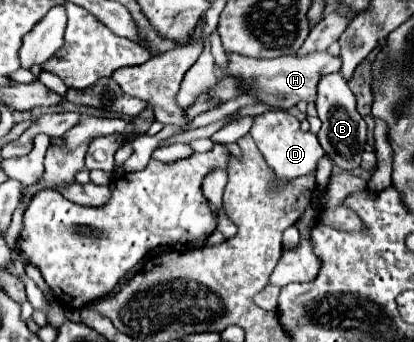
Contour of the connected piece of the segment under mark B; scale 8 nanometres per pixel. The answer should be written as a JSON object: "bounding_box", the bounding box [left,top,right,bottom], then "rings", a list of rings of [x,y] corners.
{"bounding_box":[316,73,366,171],"rings":[[[340,73],[324,75],[320,79],[316,109],[318,109],[318,117],[322,121],[318,139],[320,139],[326,155],[330,155],[334,165],[338,165],[344,171],[352,171],[352,169],[360,167],[360,157],[362,157],[364,145],[366,145],[366,123],[358,115],[356,97]]]}

